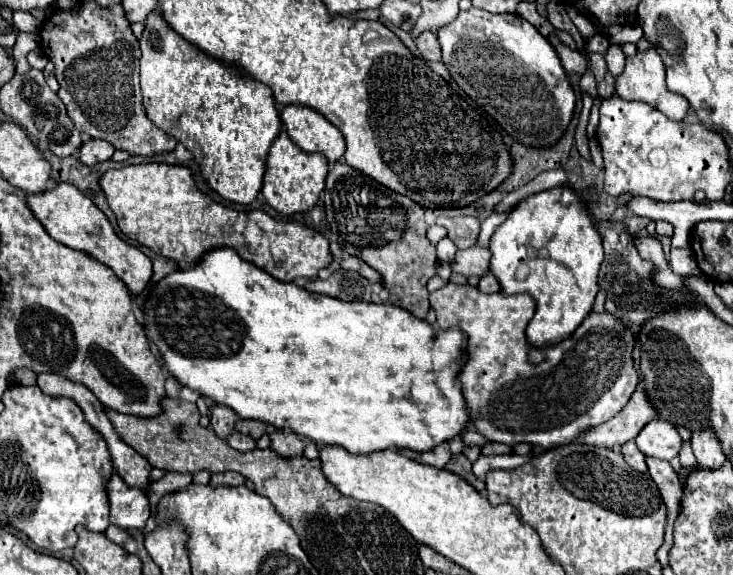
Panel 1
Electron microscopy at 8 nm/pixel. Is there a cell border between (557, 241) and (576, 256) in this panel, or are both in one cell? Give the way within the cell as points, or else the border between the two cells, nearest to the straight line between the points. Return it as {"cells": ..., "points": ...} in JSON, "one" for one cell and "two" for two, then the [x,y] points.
{"cells":"one","points":[[561,256]]}

